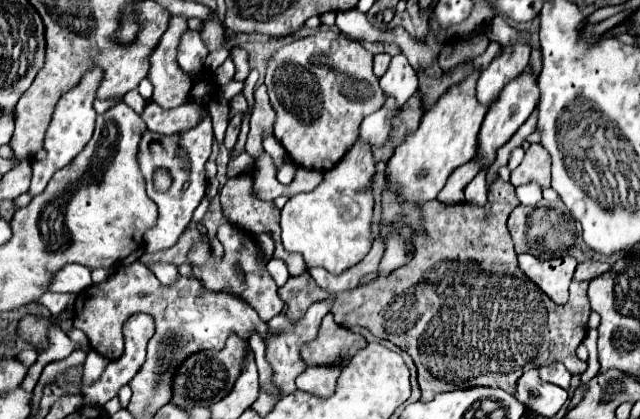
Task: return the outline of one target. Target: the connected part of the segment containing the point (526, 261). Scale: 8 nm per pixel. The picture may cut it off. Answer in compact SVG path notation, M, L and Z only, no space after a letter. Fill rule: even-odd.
M522 253L518 255L518 265L556 305L564 305L568 301L568 287L576 269L576 259L572 255L538 261L534 255Z

